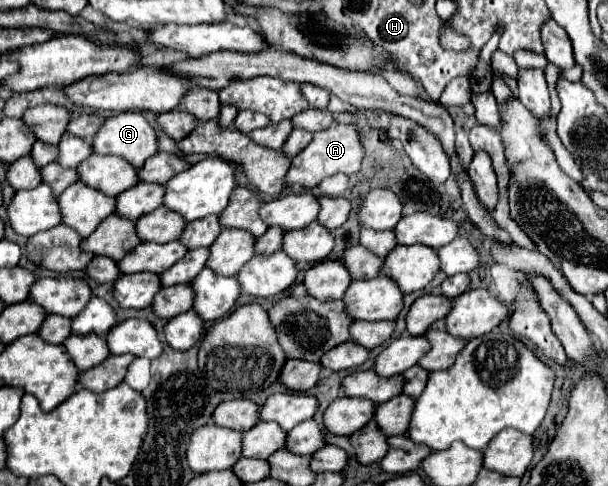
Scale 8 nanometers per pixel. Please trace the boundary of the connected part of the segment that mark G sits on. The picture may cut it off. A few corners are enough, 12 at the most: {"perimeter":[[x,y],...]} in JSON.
{"perimeter":[[134,111],[108,117],[96,153],[142,167],[158,153],[156,129]]}

